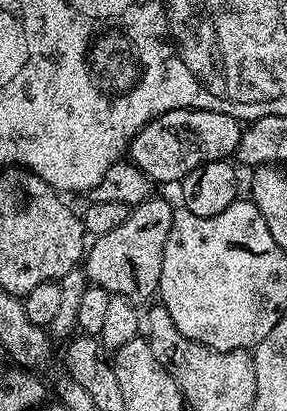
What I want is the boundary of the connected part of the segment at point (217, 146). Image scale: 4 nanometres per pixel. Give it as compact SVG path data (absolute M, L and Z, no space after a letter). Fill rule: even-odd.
M180 107L145 124L130 143L127 155L154 184L176 184L201 163L228 160L239 145L241 128L242 124L227 113L193 111L190 107Z

